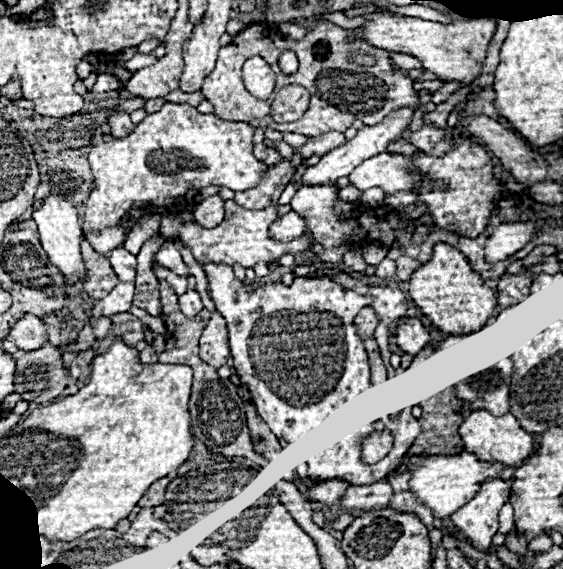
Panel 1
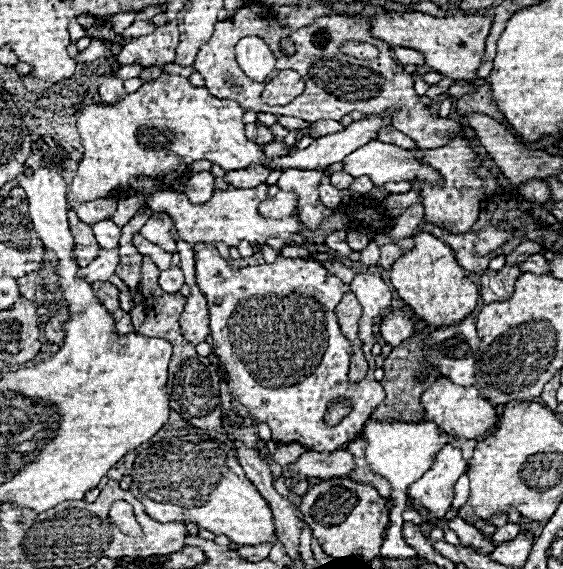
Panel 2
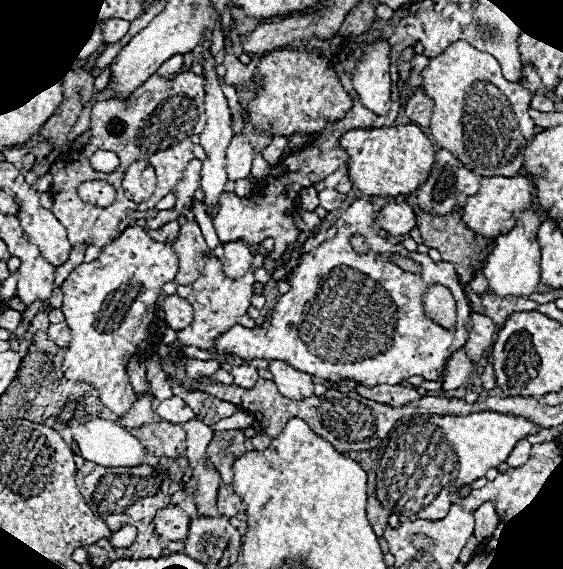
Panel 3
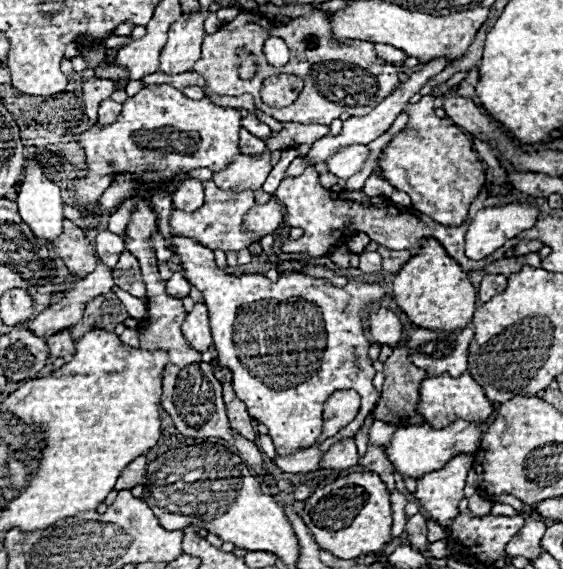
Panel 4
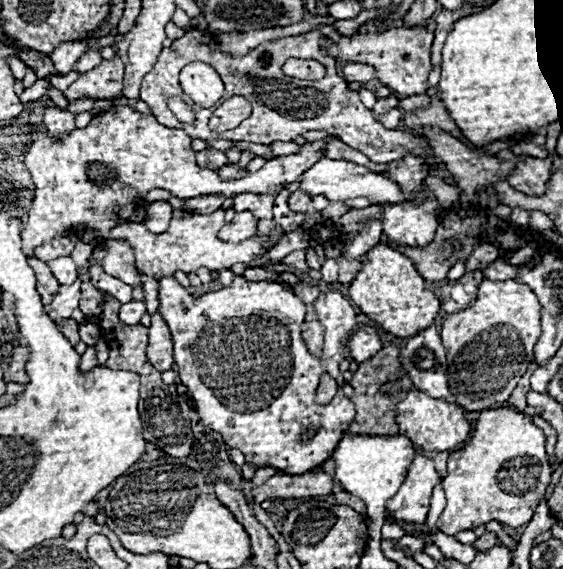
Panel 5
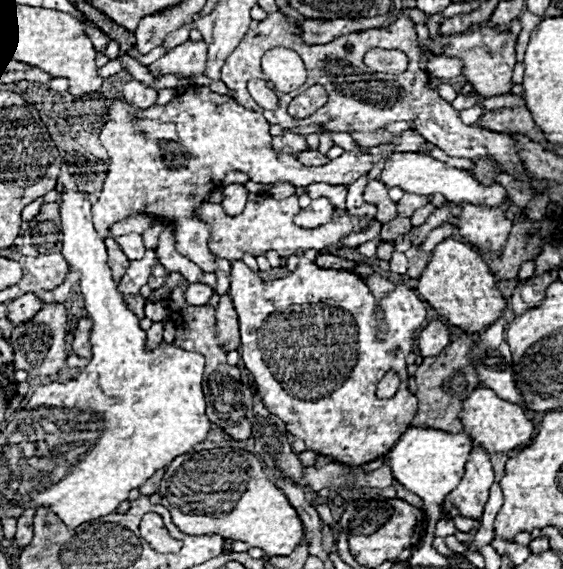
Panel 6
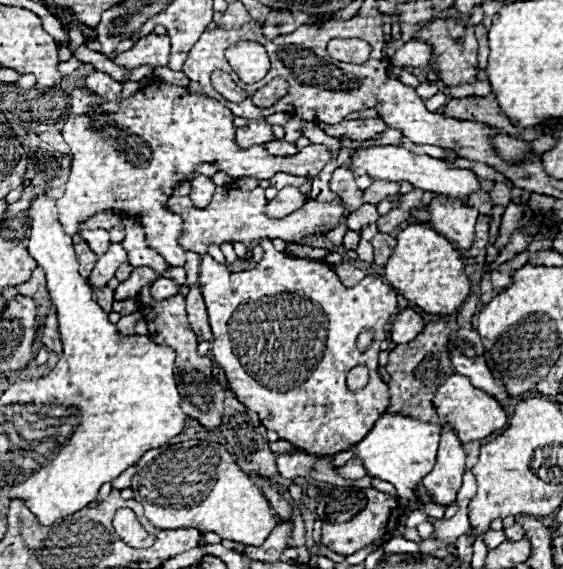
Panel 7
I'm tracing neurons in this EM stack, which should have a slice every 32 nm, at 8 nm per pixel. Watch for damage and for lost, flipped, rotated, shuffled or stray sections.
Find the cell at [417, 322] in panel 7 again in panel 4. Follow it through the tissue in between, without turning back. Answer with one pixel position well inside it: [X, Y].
[386, 328]

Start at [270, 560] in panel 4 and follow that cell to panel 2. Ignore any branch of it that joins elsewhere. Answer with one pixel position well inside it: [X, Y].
[259, 553]

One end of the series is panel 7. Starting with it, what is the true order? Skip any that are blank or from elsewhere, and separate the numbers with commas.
7, 6, 5, 2, 1, 3, 4

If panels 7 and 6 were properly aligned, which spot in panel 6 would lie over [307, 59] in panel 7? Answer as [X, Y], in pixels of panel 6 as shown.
[344, 69]

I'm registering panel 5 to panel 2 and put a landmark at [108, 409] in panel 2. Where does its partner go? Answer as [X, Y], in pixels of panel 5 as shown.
[80, 446]

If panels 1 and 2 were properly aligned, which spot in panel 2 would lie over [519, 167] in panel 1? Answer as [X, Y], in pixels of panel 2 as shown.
[509, 163]

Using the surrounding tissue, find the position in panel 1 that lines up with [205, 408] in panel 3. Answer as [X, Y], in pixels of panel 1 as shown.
[144, 290]

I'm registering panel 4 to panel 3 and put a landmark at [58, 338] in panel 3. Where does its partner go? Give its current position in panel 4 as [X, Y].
[103, 109]

